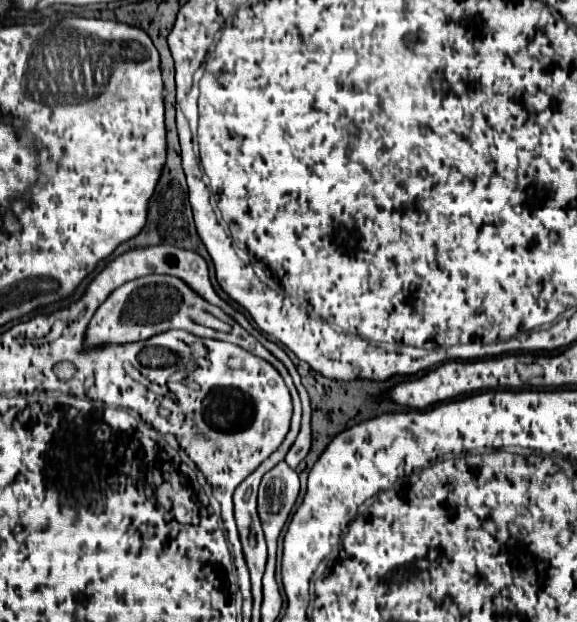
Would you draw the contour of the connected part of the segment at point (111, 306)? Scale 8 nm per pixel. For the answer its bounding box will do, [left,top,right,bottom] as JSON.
[86,273,278,365]

